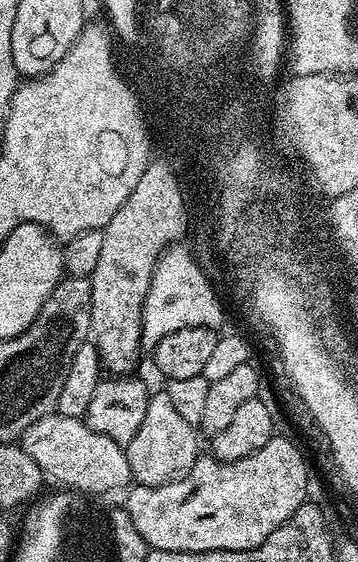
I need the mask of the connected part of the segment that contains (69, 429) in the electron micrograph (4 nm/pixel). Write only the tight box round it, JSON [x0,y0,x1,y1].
[21,411,132,495]

